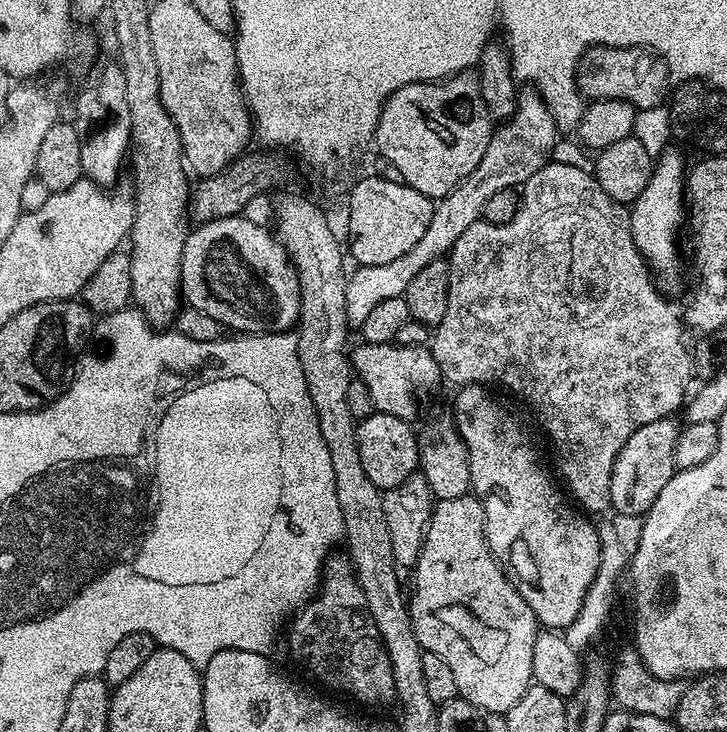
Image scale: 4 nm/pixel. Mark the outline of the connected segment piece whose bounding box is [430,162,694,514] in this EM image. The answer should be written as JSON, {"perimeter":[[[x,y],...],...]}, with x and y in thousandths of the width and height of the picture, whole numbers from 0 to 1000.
{"perimeter":[[[755,221],[740,232],[718,253],[714,264],[715,286],[702,303],[695,306],[673,306],[662,298],[656,306],[646,309],[630,331],[624,331],[620,344],[613,351],[616,362],[616,411],[613,413],[613,434],[598,444],[591,459],[591,474],[597,495],[602,495],[605,512],[612,520],[637,527],[659,525],[678,527],[689,525],[715,541],[722,541],[735,556],[743,557],[743,574],[765,611],[765,628],[770,633],[769,649],[776,649],[774,660],[781,660],[780,671],[785,682],[805,701],[838,698],[842,682],[839,680],[839,653],[842,638],[867,593],[883,582],[901,574],[912,574],[937,561],[944,542],[948,540],[946,523],[953,523],[952,484],[948,471],[941,471],[942,444],[937,433],[908,406],[901,393],[898,378],[886,359],[886,348],[869,324],[869,298],[865,286],[849,273],[842,273],[839,265],[825,258],[825,250],[813,234],[796,230],[792,224],[765,224]]]}

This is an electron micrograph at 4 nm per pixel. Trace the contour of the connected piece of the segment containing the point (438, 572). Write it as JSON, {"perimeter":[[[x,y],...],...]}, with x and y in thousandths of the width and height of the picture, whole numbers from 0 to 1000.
{"perimeter":[[[653,675],[598,684],[571,781],[572,799],[567,809],[564,803],[561,836],[578,884],[615,904],[630,937],[631,955],[670,973],[699,974],[735,933],[732,911],[740,848],[724,817],[718,817],[671,747],[666,732],[666,689]]]}

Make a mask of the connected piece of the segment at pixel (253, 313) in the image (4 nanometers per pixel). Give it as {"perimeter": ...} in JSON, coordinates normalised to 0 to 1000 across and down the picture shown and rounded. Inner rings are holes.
{"perimeter":[[[329,292],[271,305],[253,328],[248,348],[248,402],[256,415],[278,423],[325,456],[393,454],[413,430],[413,387],[389,332],[358,306]]]}

